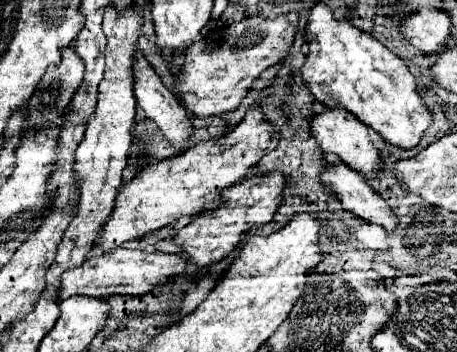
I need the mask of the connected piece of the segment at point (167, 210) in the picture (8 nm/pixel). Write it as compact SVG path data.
M253 103L247 109L247 115L243 117L243 121L239 125L235 125L231 131L227 131L225 135L221 135L217 139L209 139L209 141L199 141L181 155L163 159L163 161L159 161L155 165L149 165L149 167L141 169L131 181L123 183L123 187L119 189L117 205L115 205L109 221L105 223L103 233L101 233L95 249L101 245L101 255L103 255L107 251L113 251L113 249L121 247L125 241L141 239L147 233L157 231L157 229L161 229L165 225L171 225L173 221L177 221L181 217L195 217L201 211L221 207L221 203L223 203L221 201L221 191L225 187L229 187L229 185L239 183L247 175L247 171L259 163L259 159L263 155L267 155L269 151L273 151L277 147L277 141L279 141L279 133L273 129L273 125L269 121L263 119L261 103Z

